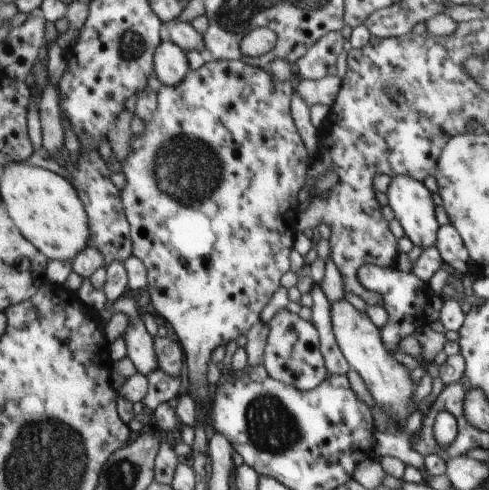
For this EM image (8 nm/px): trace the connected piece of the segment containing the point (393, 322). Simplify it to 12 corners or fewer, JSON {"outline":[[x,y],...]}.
{"outline":[[366,264],[358,280],[382,296],[385,347],[421,328],[430,285],[397,268]]}

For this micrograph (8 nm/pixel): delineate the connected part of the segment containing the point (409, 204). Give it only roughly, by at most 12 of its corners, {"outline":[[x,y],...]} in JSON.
{"outline":[[391,177],[385,196],[404,235],[433,246],[437,222],[421,181]]}

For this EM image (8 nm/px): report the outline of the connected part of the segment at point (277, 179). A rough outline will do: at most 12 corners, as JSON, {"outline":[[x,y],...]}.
{"outline":[[290,81],[158,93],[122,199],[204,428],[215,348],[291,270]]}

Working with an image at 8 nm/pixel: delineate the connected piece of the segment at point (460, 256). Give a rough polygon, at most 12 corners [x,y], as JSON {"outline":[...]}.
{"outline":[[451,223],[439,226],[435,243],[444,264],[464,275],[472,265]]}

